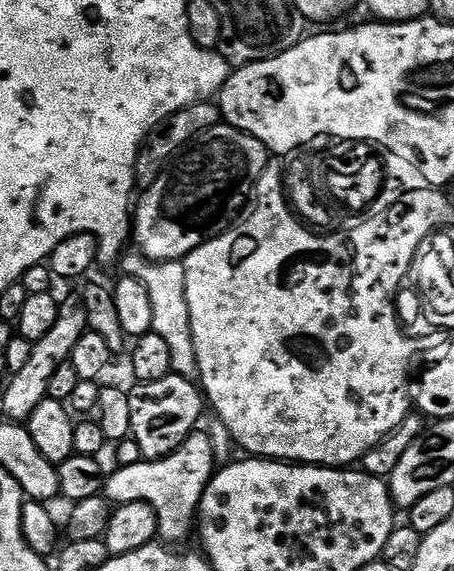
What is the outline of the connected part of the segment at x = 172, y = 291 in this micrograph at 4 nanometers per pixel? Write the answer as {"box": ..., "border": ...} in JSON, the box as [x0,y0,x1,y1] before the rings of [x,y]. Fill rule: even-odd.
{"box":[122,252,199,379],"border":[[[138,252],[128,253],[122,259],[122,273],[128,278],[140,281],[149,294],[152,304],[152,331],[169,344],[171,369],[182,378],[198,379],[199,365],[193,344],[193,328],[189,320],[189,300],[185,296],[185,268],[183,262],[150,262]],[[128,257],[128,258],[127,258]],[[127,258],[127,259],[126,259]]]}

